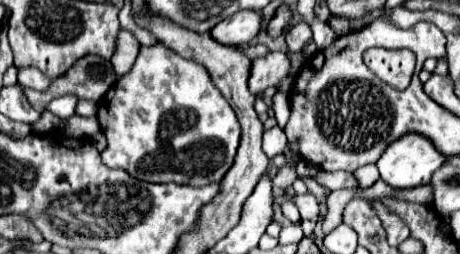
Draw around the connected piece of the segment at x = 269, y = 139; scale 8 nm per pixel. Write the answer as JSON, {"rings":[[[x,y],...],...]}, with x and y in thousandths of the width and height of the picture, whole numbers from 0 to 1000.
{"rings":[[[593,500],[593,508],[576,516],[576,531],[572,531],[572,594],[576,594],[576,610],[585,626],[615,602],[620,571],[624,571],[624,539],[607,500]]]}

